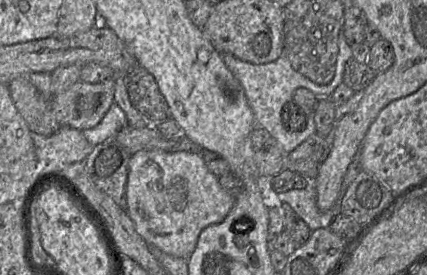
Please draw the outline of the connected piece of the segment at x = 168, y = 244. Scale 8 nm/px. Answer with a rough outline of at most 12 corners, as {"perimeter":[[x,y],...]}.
{"perimeter":[[198,152],[129,160],[126,211],[150,246],[189,258],[235,197]]}

